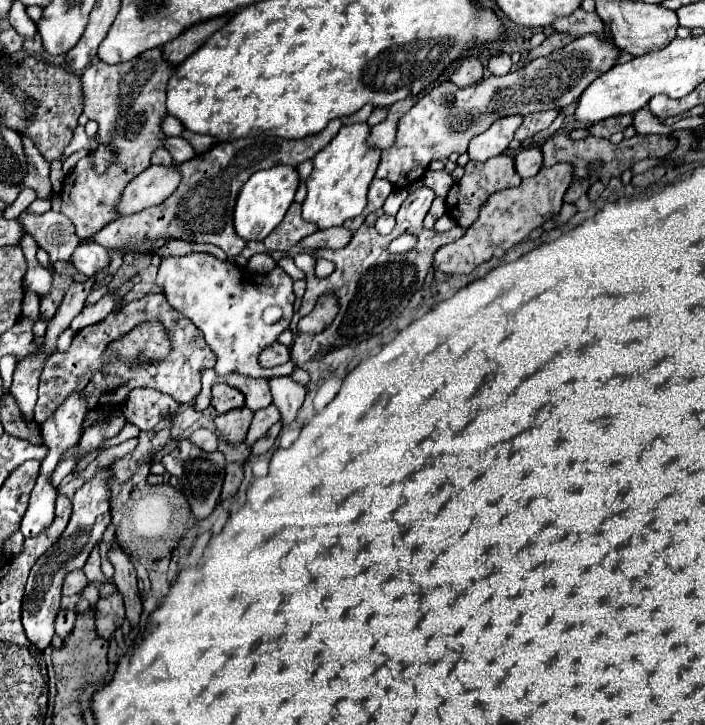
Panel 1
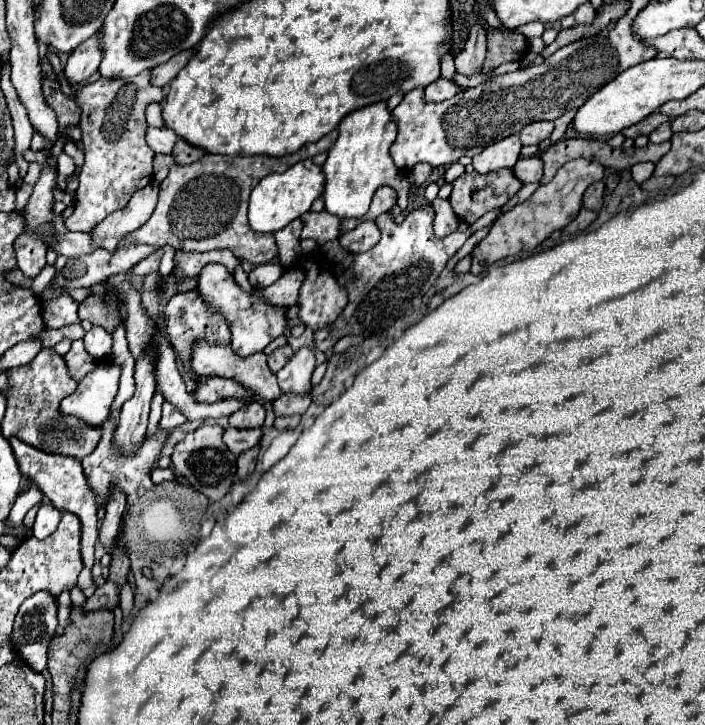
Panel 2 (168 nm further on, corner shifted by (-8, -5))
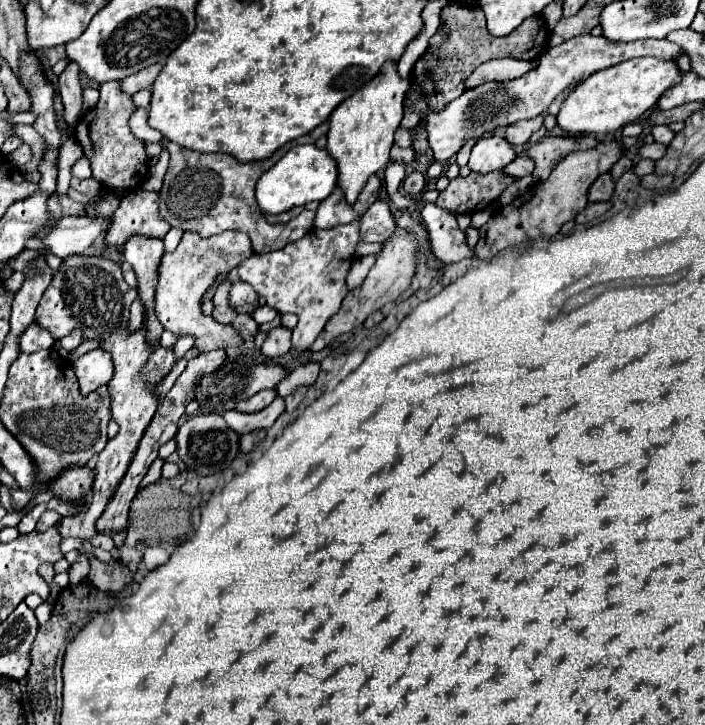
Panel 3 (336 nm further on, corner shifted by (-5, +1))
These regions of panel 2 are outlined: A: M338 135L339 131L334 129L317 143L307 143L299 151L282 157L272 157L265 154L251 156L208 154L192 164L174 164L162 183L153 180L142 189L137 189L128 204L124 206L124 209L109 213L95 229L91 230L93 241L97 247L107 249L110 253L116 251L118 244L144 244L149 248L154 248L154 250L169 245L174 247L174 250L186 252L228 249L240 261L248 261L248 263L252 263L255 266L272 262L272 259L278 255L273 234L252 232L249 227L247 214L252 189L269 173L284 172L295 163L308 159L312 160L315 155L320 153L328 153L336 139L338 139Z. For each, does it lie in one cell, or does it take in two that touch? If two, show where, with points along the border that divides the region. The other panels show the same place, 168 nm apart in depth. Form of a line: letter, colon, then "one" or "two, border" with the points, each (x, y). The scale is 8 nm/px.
A: two, border (160, 183), (156, 206), (147, 221), (134, 230), (125, 233), (119, 239), (119, 243)

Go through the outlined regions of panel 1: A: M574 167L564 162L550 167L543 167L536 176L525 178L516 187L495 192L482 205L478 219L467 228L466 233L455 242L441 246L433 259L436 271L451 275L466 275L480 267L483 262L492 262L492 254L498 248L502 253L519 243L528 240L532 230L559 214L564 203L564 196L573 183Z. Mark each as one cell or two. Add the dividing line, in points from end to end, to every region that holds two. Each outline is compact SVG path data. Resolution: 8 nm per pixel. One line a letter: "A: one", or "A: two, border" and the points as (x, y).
A: one

